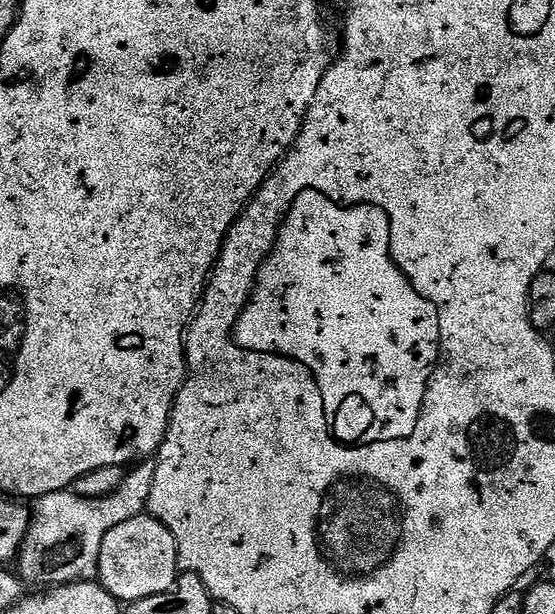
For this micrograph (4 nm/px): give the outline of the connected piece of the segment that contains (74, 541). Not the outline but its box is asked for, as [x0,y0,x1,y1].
[19,459,155,587]

